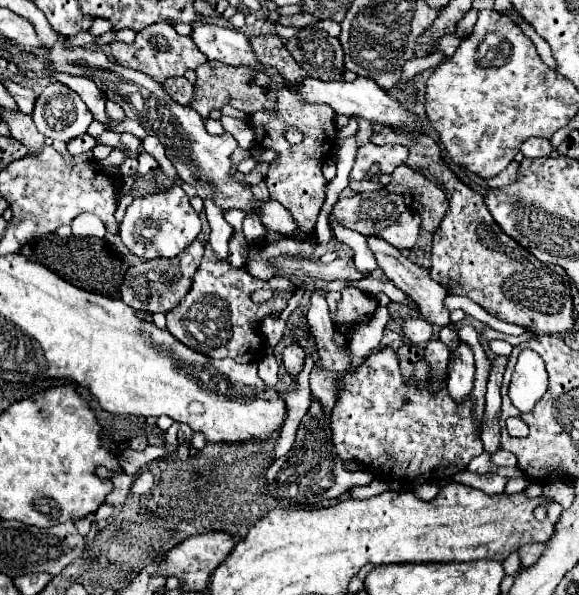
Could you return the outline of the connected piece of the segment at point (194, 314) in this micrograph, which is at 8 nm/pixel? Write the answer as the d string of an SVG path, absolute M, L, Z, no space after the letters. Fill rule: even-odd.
M206 242L204 258L194 274L194 282L184 300L166 314L166 328L188 348L200 350L210 358L234 358L236 362L256 362L254 358L264 350L266 342L260 332L260 322L272 312L282 312L292 298L296 284L284 276L274 276L264 282L248 274L246 266L234 268L228 258L218 258ZM256 290L276 290L274 298L264 304L256 304L250 300L250 294Z

